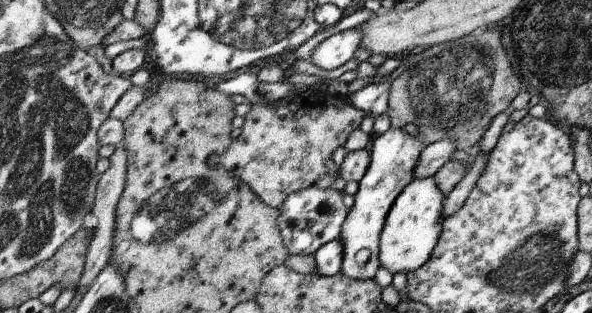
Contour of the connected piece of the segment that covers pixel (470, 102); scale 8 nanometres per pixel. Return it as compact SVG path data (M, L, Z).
M483 27L473 35L422 48L406 55L409 66L391 82L387 115L391 128L410 128L423 138L425 146L439 140L454 140L455 149L469 151L491 129L501 113L510 108L511 102L521 93L521 83L511 69L505 49L501 47L499 27Z

